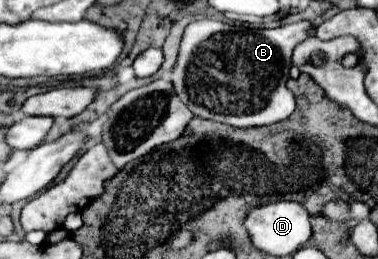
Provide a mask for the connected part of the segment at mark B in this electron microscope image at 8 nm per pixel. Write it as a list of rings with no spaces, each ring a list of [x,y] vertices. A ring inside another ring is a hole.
[[[211,18],[195,20],[185,28],[179,58],[171,72],[173,90],[199,118],[237,128],[281,122],[295,110],[295,98],[285,86],[293,48],[313,34],[315,26],[311,22],[287,24],[273,30],[251,30]]]

